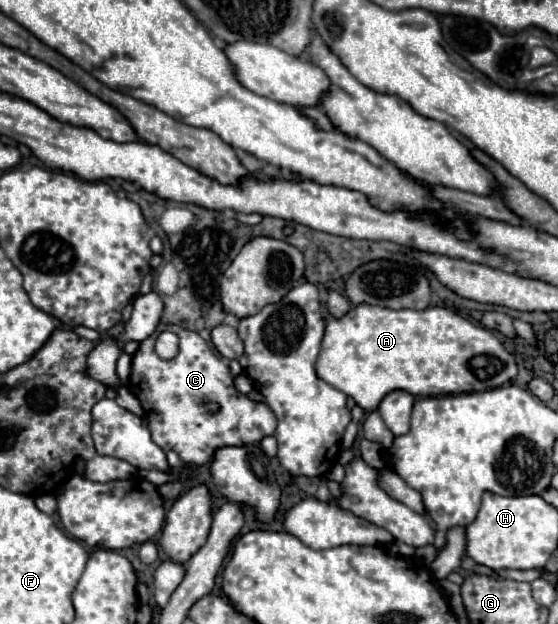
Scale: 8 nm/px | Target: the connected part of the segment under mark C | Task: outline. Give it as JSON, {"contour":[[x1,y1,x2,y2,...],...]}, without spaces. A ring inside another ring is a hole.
{"contour":[[160,324,150,338,140,342,140,346,132,358,132,374,128,380,128,390,142,402,142,408,148,416,148,428,150,428,152,440,164,452,174,450,186,464,196,464,196,466,210,464,210,454,214,454,214,450,218,450,218,446,254,444,254,442,260,442,264,436,274,434,274,430,276,430,276,418,274,418,272,410,266,404,252,402,248,396,240,394,234,386,234,378,230,374,228,364,224,360,220,360,210,350,210,346,200,338,198,332,184,330,180,326],[164,330,170,330,170,332,178,334,178,338,180,338,180,352,172,360,164,360,154,352,156,338]]}

